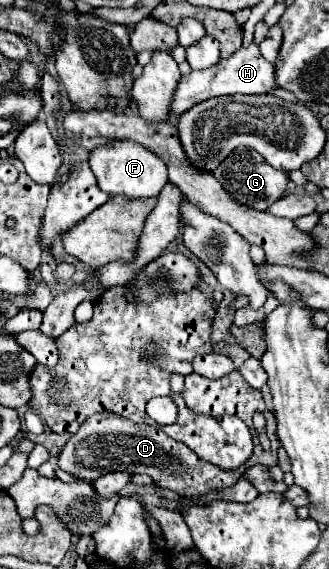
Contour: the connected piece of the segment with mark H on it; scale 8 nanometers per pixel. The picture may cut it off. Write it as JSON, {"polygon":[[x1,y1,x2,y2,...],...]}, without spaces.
{"polygon":[[250,44,248,48,240,48,238,52,234,52,232,58,220,60,212,68,194,70,194,72,190,72,190,76,184,76,178,84,176,94,174,94,172,116,178,118,182,112,192,108,194,104,198,104,202,100,208,100,208,98,214,98,214,96,224,96,224,94,270,94,276,88,280,88,280,86,276,84,274,64,264,60,264,56,260,56,260,50,258,50,256,44]]}

